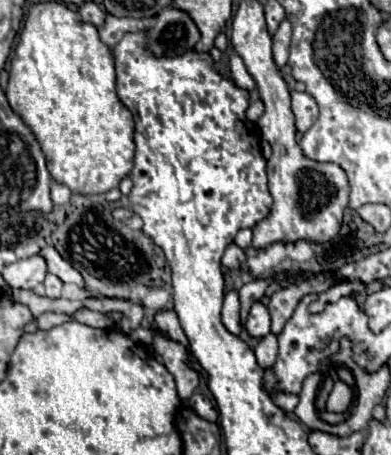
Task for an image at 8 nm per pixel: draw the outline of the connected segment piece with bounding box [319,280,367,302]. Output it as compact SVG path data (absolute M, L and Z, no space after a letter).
M337 282L333 284L329 290L325 290L319 298L325 300L325 302L337 302L341 296L351 296L355 292L363 292L367 286L361 284L361 282Z

